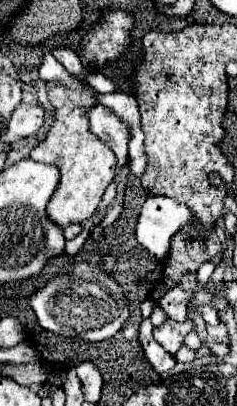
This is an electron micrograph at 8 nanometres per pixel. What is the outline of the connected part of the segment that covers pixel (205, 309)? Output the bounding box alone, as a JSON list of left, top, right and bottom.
[190,305,220,326]

